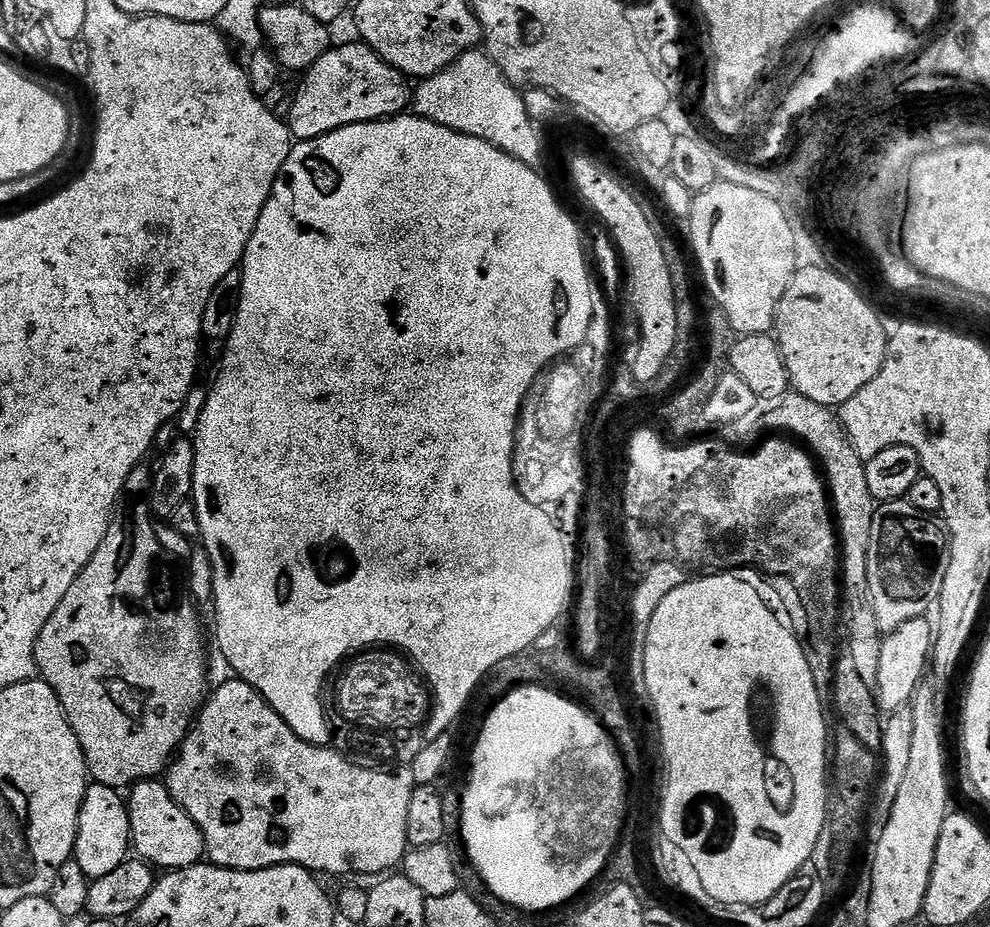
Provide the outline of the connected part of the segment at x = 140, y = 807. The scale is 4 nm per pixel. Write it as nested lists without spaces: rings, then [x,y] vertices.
[[[156,778],[140,780],[131,785],[126,801],[132,831],[131,847],[144,863],[157,869],[164,868],[160,870],[175,870],[192,868],[205,859],[202,830],[194,822],[194,818],[190,818],[190,814],[186,814],[186,810],[182,810],[180,803],[169,794],[167,783]]]

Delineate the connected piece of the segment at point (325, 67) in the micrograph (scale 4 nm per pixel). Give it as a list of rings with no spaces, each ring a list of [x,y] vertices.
[[[355,43],[329,47],[322,58],[303,73],[304,81],[286,115],[288,129],[297,141],[316,140],[351,124],[386,120],[401,115],[409,107],[414,92],[405,76],[367,44]]]

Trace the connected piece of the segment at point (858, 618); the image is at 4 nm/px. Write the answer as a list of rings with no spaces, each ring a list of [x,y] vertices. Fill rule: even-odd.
[[[789,394],[782,399],[769,403],[741,420],[738,431],[744,436],[756,436],[767,428],[785,428],[793,437],[799,438],[807,447],[815,446],[828,463],[833,487],[836,489],[837,507],[840,508],[841,524],[844,524],[845,545],[848,547],[848,582],[849,588],[842,593],[846,601],[848,616],[848,640],[846,646],[850,654],[856,652],[856,659],[864,668],[872,668],[876,660],[882,659],[882,642],[884,636],[878,630],[878,622],[874,612],[868,612],[868,604],[864,604],[864,587],[868,584],[868,551],[870,550],[870,530],[874,522],[878,502],[870,494],[870,486],[866,486],[865,461],[858,458],[846,430],[840,424],[840,417],[833,409],[822,406],[818,402],[810,402],[810,398]]]

